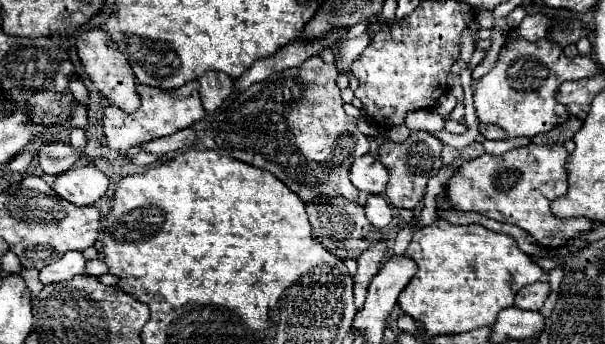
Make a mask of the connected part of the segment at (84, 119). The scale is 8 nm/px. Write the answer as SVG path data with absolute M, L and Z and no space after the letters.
M76 104L76 108L74 108L74 114L72 114L72 118L66 122L68 126L72 126L72 128L80 128L84 134L88 132L88 112L86 112L86 108L82 106L82 104Z

